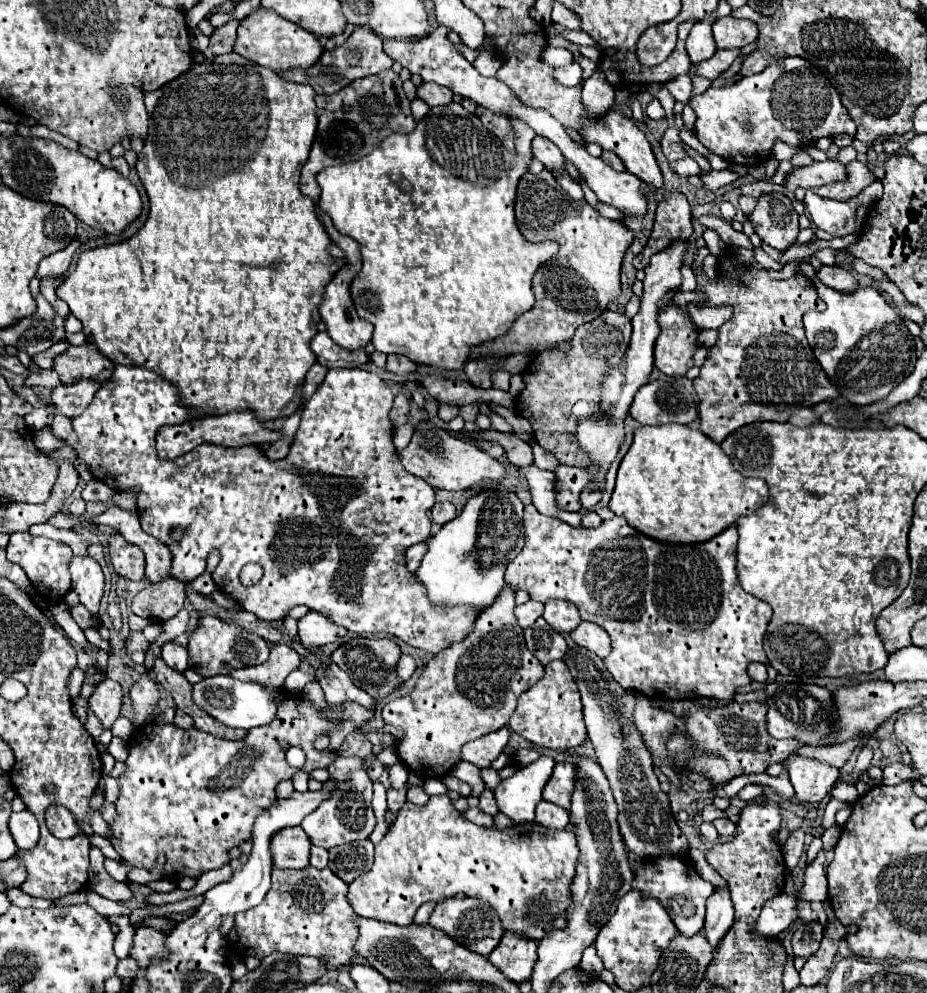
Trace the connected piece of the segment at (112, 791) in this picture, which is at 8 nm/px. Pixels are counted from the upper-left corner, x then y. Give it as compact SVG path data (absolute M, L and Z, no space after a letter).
M104 776L104 780L106 780L106 790L104 790L106 802L116 802L118 796L120 796L120 784L118 784L118 778L114 778L114 776Z

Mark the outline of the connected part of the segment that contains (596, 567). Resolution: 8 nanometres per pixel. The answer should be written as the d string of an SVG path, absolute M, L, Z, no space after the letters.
M528 504L524 508L524 526L526 526L526 544L522 548L522 552L512 560L512 564L506 570L506 584L510 584L514 590L526 590L534 600L538 602L548 602L552 598L562 598L562 600L570 600L580 608L580 616L582 620L588 622L596 622L600 628L604 628L608 632L608 636L612 638L612 654L604 658L604 664L608 668L608 672L614 676L614 680L622 686L622 688L630 688L650 700L658 698L658 700L694 700L694 698L714 698L714 700L732 700L736 694L736 688L746 686L750 682L748 674L746 674L746 666L750 662L768 662L764 648L762 648L762 640L768 628L768 622L772 618L772 608L770 604L766 604L764 600L744 592L738 584L736 578L736 542L738 542L738 532L736 526L728 526L722 534L716 534L714 538L700 542L700 544L668 544L668 542L660 542L654 538L648 538L640 532L636 532L626 518L614 516L612 520L604 520L598 528L572 528L566 522L560 522L556 518L548 518L542 516L532 504Z

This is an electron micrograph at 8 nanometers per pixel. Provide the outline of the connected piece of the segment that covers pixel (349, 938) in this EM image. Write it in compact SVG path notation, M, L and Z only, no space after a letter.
M306 866L304 870L272 870L272 888L266 894L264 902L238 914L236 916L236 954L240 958L254 956L254 958L264 958L272 952L282 952L282 954L292 954L292 956L314 956L326 964L326 970L334 972L340 970L342 966L354 964L354 960L360 962L358 954L354 952L354 944L358 940L358 926L354 920L358 916L350 908L350 902L346 900L348 884L338 878L330 868L316 870L314 866Z

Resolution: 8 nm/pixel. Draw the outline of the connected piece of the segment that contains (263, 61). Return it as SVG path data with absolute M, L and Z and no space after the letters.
M258 8L256 12L252 12L248 18L244 18L240 22L234 52L246 56L248 60L252 60L252 62L256 62L264 68L270 68L274 72L284 72L284 70L290 70L290 68L310 68L310 66L314 66L314 62L320 60L324 48L322 48L318 36L310 34L308 30L300 28L294 22L284 20L282 16L278 16L272 10Z

